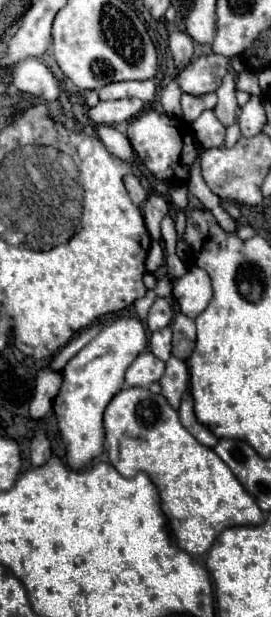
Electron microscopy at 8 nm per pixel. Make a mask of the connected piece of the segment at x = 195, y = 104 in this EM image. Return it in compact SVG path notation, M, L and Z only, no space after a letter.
M215 92L213 94L205 94L205 96L189 96L189 94L183 94L181 96L181 106L183 106L183 120L187 124L193 124L195 118L207 110L207 108L213 108L217 104L217 96Z

